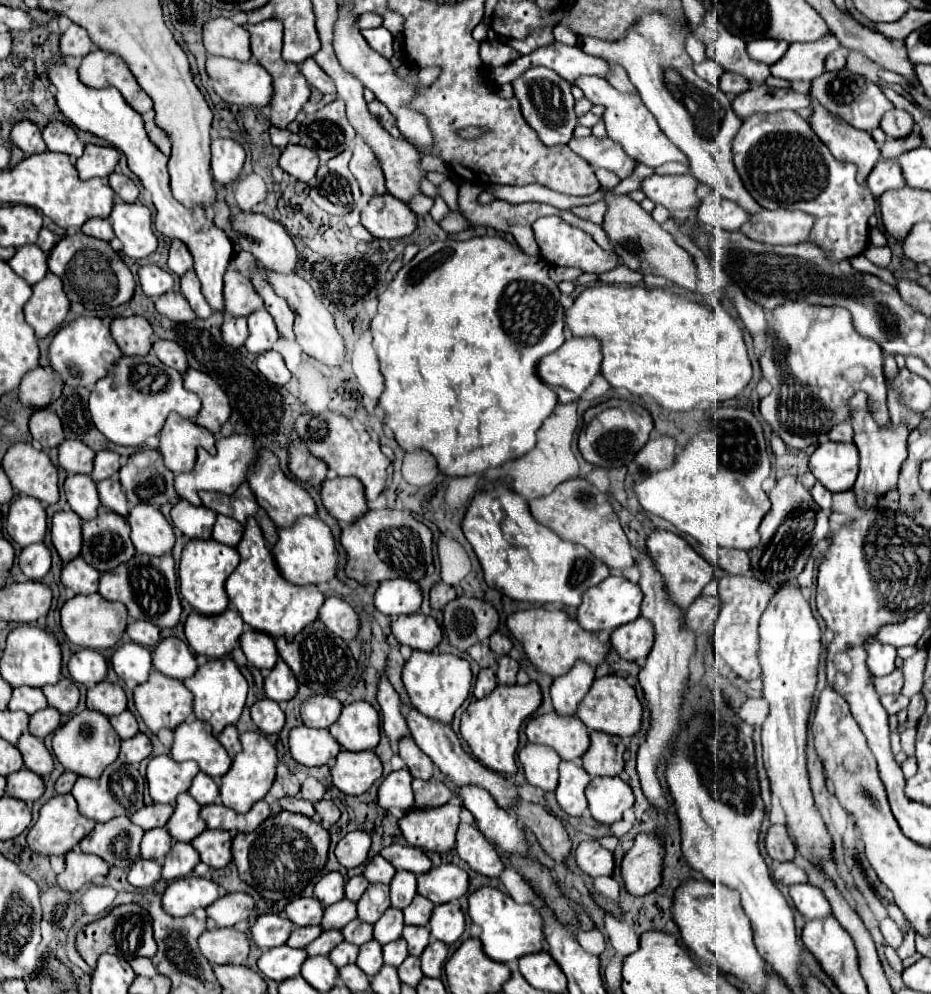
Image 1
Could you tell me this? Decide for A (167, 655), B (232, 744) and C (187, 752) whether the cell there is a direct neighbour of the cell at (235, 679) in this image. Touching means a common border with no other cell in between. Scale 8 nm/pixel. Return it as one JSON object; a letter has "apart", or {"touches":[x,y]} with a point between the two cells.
{"A":{"touches":[191,675]},"B":{"touches":[225,727]},"C":{"touches":[207,724]}}

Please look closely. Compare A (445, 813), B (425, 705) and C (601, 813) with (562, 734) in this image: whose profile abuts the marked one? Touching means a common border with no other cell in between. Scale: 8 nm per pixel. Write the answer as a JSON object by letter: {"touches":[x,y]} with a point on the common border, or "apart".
{"A":"apart","B":"apart","C":"apart"}

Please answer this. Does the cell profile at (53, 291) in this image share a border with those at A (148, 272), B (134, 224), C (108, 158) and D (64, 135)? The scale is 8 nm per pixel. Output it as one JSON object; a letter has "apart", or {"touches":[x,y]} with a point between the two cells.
{"A":"apart","B":"apart","C":"apart","D":"apart"}

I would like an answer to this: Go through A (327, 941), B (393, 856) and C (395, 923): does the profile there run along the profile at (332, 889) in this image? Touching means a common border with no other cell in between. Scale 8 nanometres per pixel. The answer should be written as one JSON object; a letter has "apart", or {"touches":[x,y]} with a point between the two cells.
{"A":"apart","B":"apart","C":"apart"}

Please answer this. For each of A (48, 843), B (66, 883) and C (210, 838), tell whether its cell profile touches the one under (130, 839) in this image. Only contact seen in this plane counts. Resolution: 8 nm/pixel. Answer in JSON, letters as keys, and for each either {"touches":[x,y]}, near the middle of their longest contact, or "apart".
{"A":{"touches":[86,835]},"B":{"touches":[94,855]},"C":"apart"}

